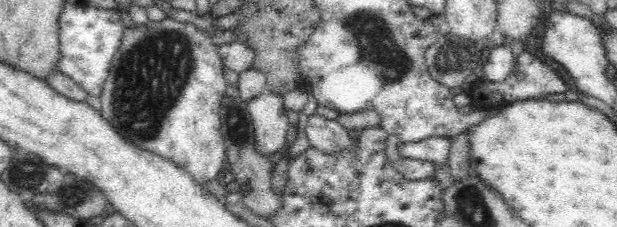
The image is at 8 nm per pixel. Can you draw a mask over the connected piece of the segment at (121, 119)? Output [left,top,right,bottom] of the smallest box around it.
[100,17,227,185]

